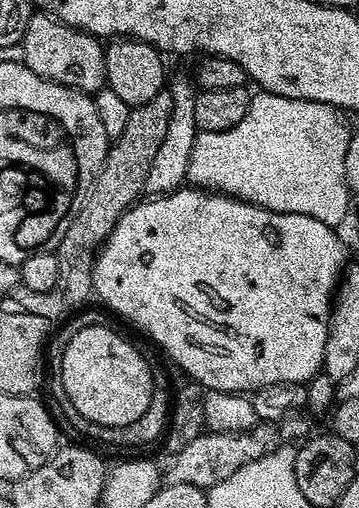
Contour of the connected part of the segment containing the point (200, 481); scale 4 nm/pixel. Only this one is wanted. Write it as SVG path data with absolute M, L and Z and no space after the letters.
M255 427L250 431L238 433L216 433L204 431L199 437L186 444L179 453L170 458L171 466L165 469L165 477L172 485L189 483L201 490L212 489L217 483L229 479L245 463L260 461L264 453L268 452L267 433L263 427Z

